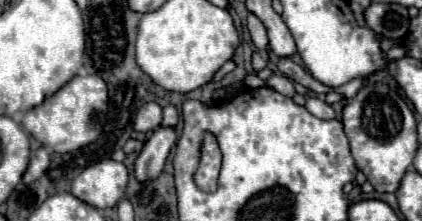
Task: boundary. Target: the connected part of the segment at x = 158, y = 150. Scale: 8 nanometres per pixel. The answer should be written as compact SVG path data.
M158 126L154 134L146 140L140 156L136 158L134 172L140 182L148 182L162 172L162 166L168 158L170 148L176 142L176 128L174 126Z

